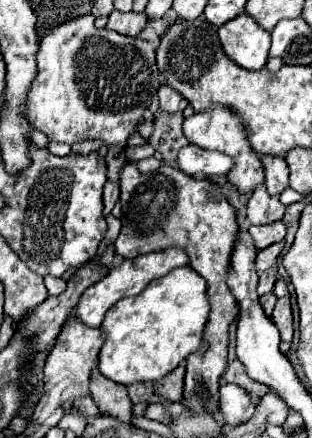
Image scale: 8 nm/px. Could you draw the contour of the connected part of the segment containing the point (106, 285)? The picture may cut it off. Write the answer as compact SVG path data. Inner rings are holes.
M168 248L166 252L152 252L152 254L144 254L144 256L138 256L134 260L124 260L122 266L118 268L112 268L102 280L98 280L96 284L92 284L82 296L80 296L80 302L74 310L76 318L90 326L90 328L98 328L102 324L102 318L106 314L106 310L110 306L114 306L118 300L122 298L128 298L128 296L136 296L140 294L152 280L160 278L160 276L166 276L170 270L178 268L178 266L186 266L188 264L188 256L184 254L184 250L178 250L178 248Z

